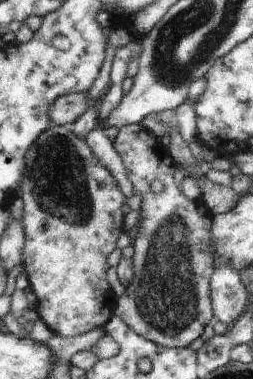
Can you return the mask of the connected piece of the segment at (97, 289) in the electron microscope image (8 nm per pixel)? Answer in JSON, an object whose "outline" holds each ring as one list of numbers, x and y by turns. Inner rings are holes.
{"outline":[[53,125,39,135,39,138,33,142,32,147,25,157,25,170,23,171,24,179,21,181,20,188,21,198,24,202,24,215,22,225,24,226,24,249,23,249,23,268,28,274,28,283,31,290,37,297,36,303,33,306,38,312,38,316,55,334,62,337,76,337,89,332,90,330,104,327,114,314,117,296,113,293,109,283,107,282,107,269,110,267,107,264,107,257,116,248,116,242,119,235,124,230,124,214,121,211,121,206,126,201,125,196,115,182,113,175,99,164,97,157,93,151,87,146,87,143,79,138,73,131,70,131,66,125]]}

